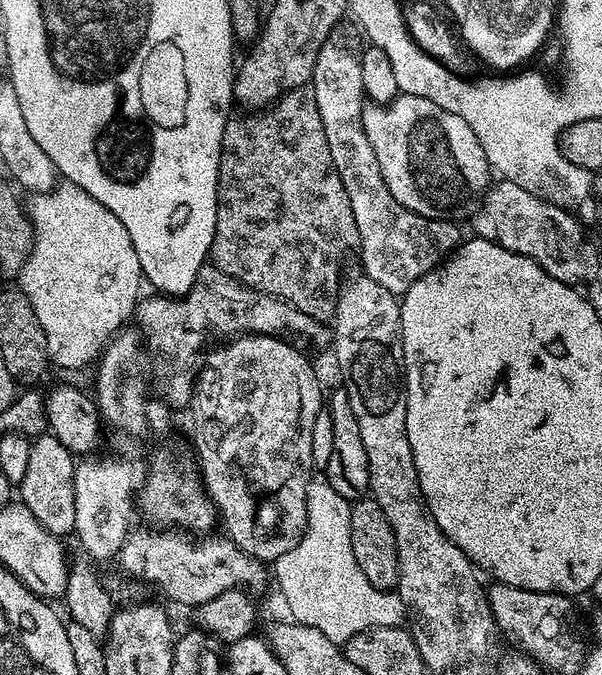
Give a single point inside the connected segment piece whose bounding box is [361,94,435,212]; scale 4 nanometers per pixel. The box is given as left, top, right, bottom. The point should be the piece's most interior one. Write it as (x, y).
(385, 126)

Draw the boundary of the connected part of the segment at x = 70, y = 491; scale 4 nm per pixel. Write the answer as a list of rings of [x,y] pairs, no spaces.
[[[44,434],[31,445],[29,450],[29,465],[26,467],[25,477],[18,485],[19,499],[27,506],[34,518],[49,529],[51,533],[63,534],[71,533],[76,527],[76,469],[77,461],[74,453],[66,446],[62,446],[59,440],[51,434]]]

